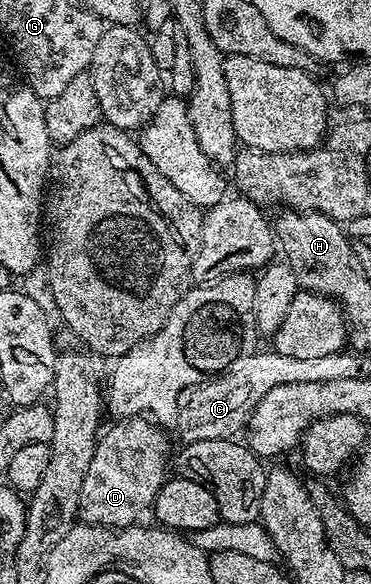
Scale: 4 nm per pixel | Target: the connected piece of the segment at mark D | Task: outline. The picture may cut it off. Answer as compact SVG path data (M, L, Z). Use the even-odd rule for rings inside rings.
M145 416L114 421L109 431L102 433L97 440L95 456L91 456L91 468L87 468L87 476L83 476L83 488L79 496L79 514L90 526L107 526L124 528L134 525L144 510L152 507L163 483L167 481L165 474L165 457L169 454L169 438Z

